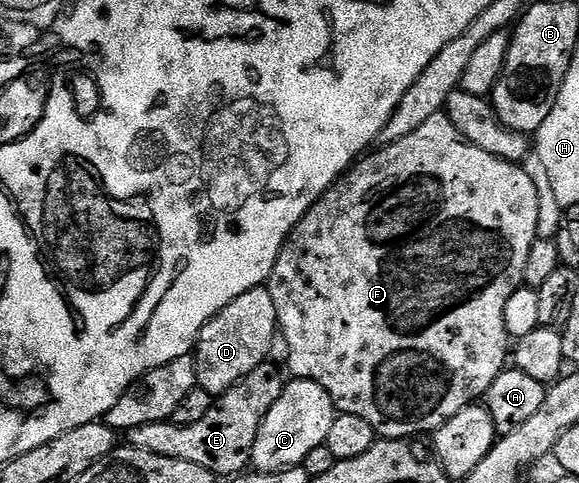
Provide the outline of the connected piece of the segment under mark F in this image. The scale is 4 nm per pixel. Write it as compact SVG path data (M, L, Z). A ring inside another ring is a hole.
M445 112L432 115L432 119L426 120L421 127L416 127L416 131L412 131L412 135L404 135L404 139L396 139L381 147L383 149L375 148L369 155L363 156L341 180L331 185L313 207L302 216L298 226L286 236L286 242L282 244L280 255L268 278L268 288L272 295L272 303L276 303L279 330L282 331L284 338L288 339L288 351L290 352L288 369L290 367L291 371L294 372L293 376L299 381L315 381L317 385L324 387L324 391L328 391L328 395L334 400L334 407L338 413L360 415L360 419L372 423L374 432L379 438L414 439L422 435L418 433L433 434L435 429L448 423L448 419L452 419L452 415L459 413L465 405L485 398L488 387L502 374L503 369L507 368L508 358L512 353L512 338L504 327L504 306L508 303L508 299L512 299L514 292L523 288L524 263L528 263L528 251L532 251L535 241L539 240L540 199L536 191L536 183L532 183L532 179L526 174L525 168L521 164L505 161L496 155L488 155L488 151L480 151L480 147L468 143L468 139L464 139L464 135L460 135L460 131L456 131L456 127L452 127Z

